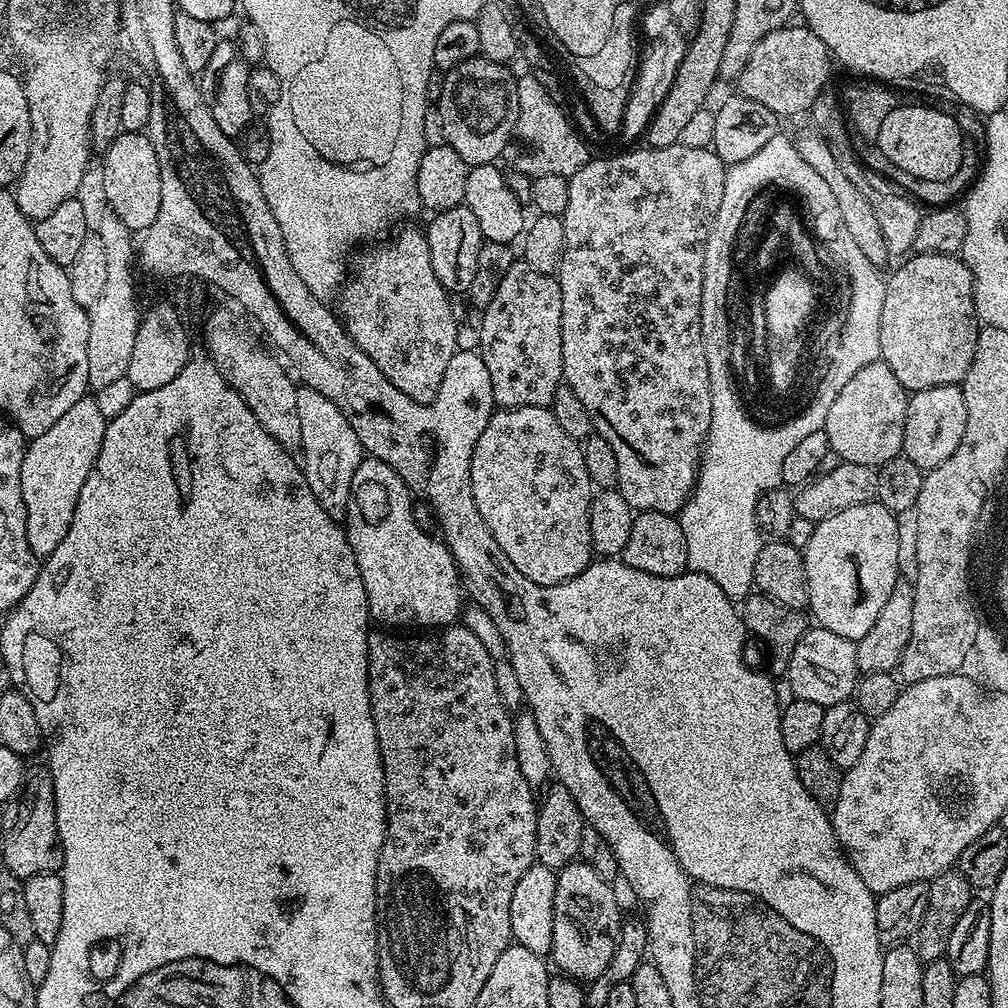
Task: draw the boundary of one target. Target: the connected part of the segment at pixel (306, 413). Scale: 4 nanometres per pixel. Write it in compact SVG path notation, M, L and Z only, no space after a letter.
M299 385L295 392L297 415L301 422L300 458L307 486L318 504L337 520L347 515L350 483L355 470L364 459L364 451L354 428L345 415L325 395L313 388Z

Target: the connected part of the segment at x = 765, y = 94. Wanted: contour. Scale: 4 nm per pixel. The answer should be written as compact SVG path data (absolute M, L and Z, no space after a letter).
M785 26L766 34L766 38L762 38L762 42L758 42L758 46L754 46L754 50L738 78L738 85L740 84L739 95L754 98L754 102L762 102L762 106L774 110L774 114L781 118L796 116L799 112L807 113L811 109L820 92L825 91L827 87L826 82L830 76L830 62L832 63L828 48L808 27L792 27Z

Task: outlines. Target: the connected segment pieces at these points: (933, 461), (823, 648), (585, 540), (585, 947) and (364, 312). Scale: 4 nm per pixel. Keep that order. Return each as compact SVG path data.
M960 384L934 386L909 395L902 452L910 462L914 462L921 470L942 466L942 462L946 462L946 458L950 458L950 454L954 454L954 450L958 450L958 446L962 442L962 434L966 434L966 398Z
M812 626L805 632L798 646L794 646L794 654L790 654L786 679L792 685L796 699L818 702L818 706L826 709L851 701L861 675L855 643L842 638L842 634Z
M522 406L521 408L500 408L493 411L490 422L486 422L486 430L482 430L482 435L478 438L478 446L474 446L474 458L470 462L470 486L474 494L474 506L478 506L478 514L482 522L488 527L488 533L498 542L502 554L530 582L538 582L538 586L554 586L582 574L588 565L593 563L594 549L590 538L590 506L594 495L594 487L590 475L587 474L586 458L581 441L570 438L566 430L562 430L562 425L558 423L558 418L554 418L551 407L539 408L538 406Z
M573 862L559 869L556 873L556 889L554 890L554 942L550 953L553 965L557 964L563 975L574 980L589 982L598 978L607 968L614 956L616 943L619 940L622 910L612 893L612 885L607 880L598 878L591 863Z
M404 228L393 240L385 239L369 247L368 253L356 264L356 277L349 279L339 289L338 315L348 337L357 344L386 374L402 394L414 398L419 404L429 404L442 386L442 374L450 366L450 358L458 350L460 332L456 329L456 312L452 309L450 293L438 282L434 266L430 266L428 237L416 228Z

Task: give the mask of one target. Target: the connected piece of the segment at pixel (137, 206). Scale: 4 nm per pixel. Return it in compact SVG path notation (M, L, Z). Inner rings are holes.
M121 131L120 137L102 156L105 172L106 202L112 214L131 229L143 233L158 218L158 206L162 206L162 174L158 166L158 154L144 132Z

